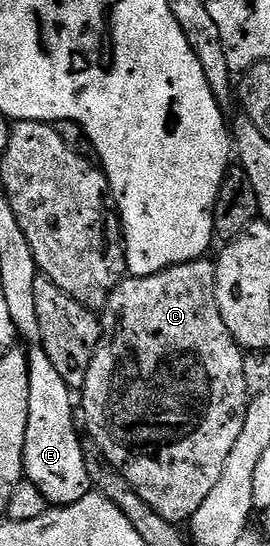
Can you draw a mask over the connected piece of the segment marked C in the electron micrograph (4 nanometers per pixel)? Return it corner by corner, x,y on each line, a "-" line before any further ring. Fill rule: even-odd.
210,258
194,259
181,265
173,265
161,273
153,273
149,277
127,277
119,288
111,294
106,310
119,311
119,320
115,328
100,342
95,350
95,357
89,365
89,373
85,385
81,389
83,403
87,406
87,427
100,447
102,458
106,459
116,471
120,471
129,481
129,485
138,493
154,511
161,513
165,521
176,525
186,524
201,509
205,497
221,481
221,473
225,473
225,461
229,461
229,453
233,453
233,445
237,437
241,437
241,429
245,425
245,413
249,402
249,392
245,385
244,350
229,333
225,321
221,317
221,309
215,296
215,264

